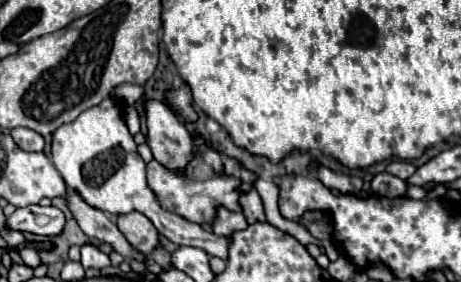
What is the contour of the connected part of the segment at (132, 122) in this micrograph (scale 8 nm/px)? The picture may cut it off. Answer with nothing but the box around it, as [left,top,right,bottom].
[123,106,139,134]

